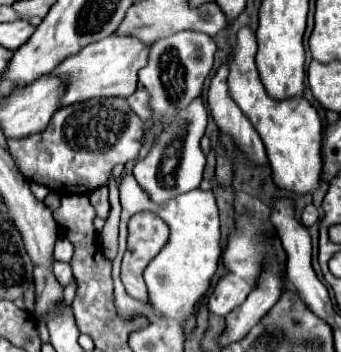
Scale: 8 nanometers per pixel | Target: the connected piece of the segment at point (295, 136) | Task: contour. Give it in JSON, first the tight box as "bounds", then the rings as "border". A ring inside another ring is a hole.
{"bounds":[227,27,323,193],"border":[[[241,27],[237,31],[237,43],[233,49],[229,77],[227,77],[229,95],[249,117],[259,137],[263,139],[269,165],[273,169],[273,181],[279,187],[295,193],[313,193],[321,177],[321,139],[323,139],[321,117],[305,97],[283,99],[283,101],[271,99],[265,93],[265,87],[257,75],[255,53],[257,53],[255,33],[249,27]]]}

